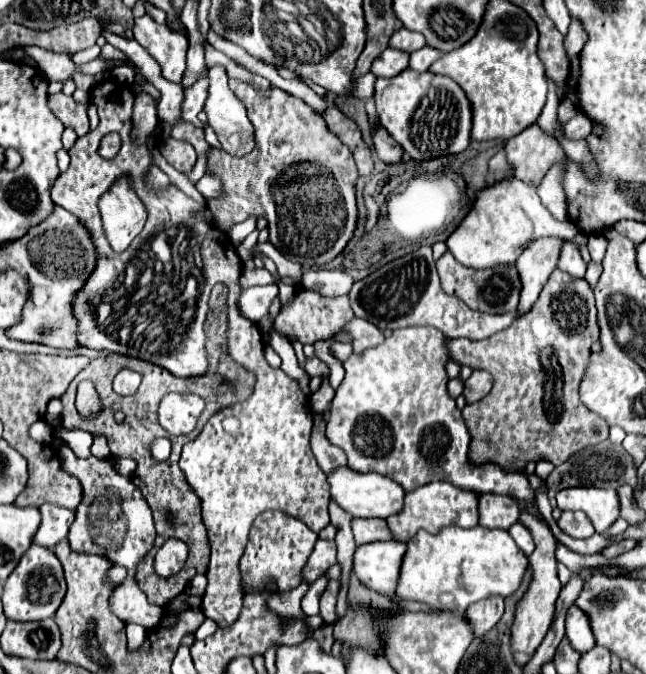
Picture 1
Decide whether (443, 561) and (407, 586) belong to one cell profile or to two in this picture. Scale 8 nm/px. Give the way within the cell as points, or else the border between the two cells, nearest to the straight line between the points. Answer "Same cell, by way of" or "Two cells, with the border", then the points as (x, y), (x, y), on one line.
Same cell, by way of (413, 576)

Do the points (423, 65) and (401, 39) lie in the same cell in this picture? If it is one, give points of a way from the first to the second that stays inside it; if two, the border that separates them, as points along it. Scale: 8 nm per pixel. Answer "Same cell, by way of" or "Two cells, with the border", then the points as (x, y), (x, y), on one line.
Two cells, with the border (410, 53), (413, 53), (414, 51), (417, 51), (418, 49), (425, 47), (427, 44)

